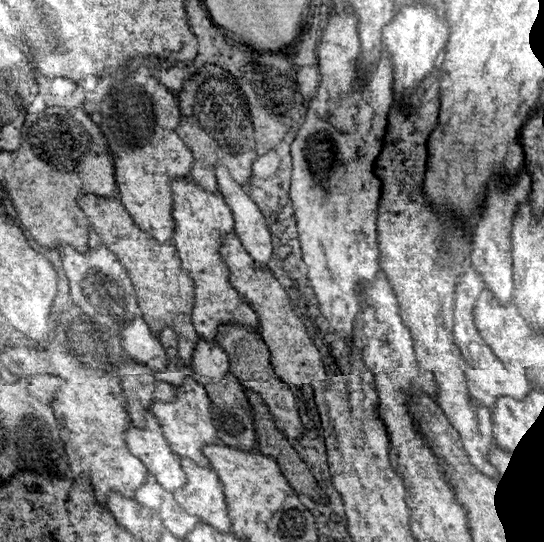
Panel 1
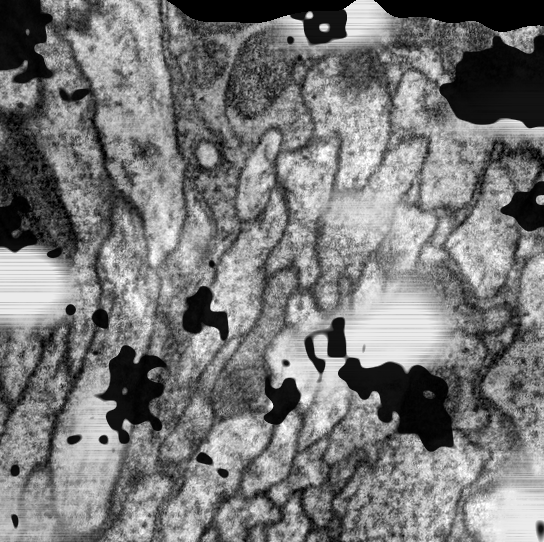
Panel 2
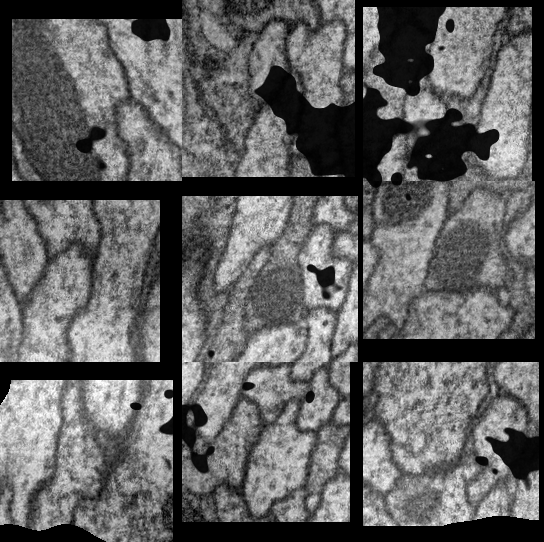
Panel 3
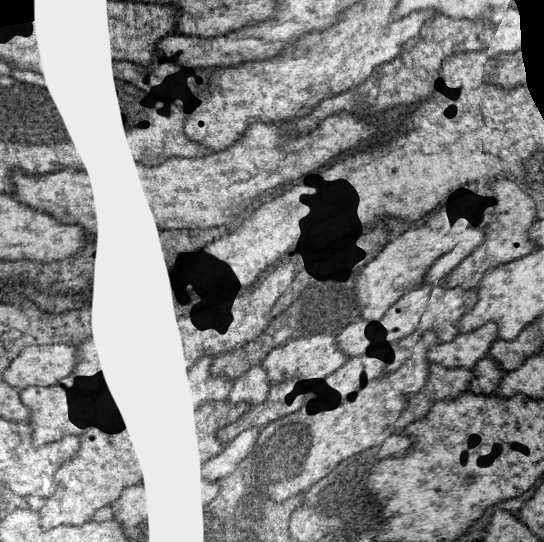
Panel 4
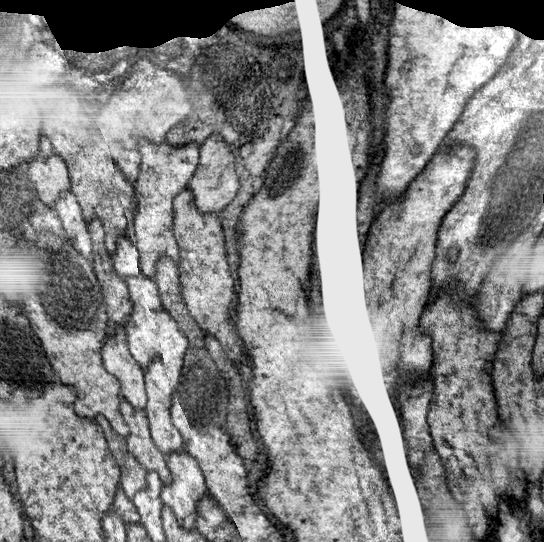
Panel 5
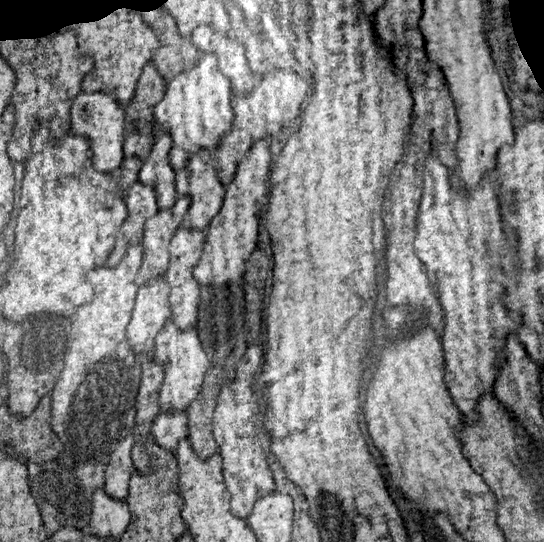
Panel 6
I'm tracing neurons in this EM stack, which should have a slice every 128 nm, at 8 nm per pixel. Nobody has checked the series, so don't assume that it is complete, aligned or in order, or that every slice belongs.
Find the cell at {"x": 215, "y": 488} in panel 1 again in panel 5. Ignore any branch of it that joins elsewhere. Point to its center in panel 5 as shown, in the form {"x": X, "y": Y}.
{"x": 159, "y": 388}

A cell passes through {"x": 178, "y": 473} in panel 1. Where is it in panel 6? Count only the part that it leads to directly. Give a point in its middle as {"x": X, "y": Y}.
{"x": 151, "y": 310}

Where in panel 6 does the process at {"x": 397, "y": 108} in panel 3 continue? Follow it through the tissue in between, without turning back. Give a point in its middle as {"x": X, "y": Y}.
{"x": 153, "y": 503}

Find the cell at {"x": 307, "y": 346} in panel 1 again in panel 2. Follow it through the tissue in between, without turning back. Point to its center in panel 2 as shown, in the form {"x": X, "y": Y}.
{"x": 232, "y": 307}

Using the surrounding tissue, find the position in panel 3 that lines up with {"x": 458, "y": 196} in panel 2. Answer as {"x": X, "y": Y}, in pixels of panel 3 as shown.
{"x": 461, "y": 98}

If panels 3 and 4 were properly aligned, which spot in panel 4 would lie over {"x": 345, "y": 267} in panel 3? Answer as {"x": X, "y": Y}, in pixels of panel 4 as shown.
{"x": 320, "y": 368}

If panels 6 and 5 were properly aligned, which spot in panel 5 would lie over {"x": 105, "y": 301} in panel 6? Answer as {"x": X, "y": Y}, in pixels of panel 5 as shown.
{"x": 83, "y": 373}

